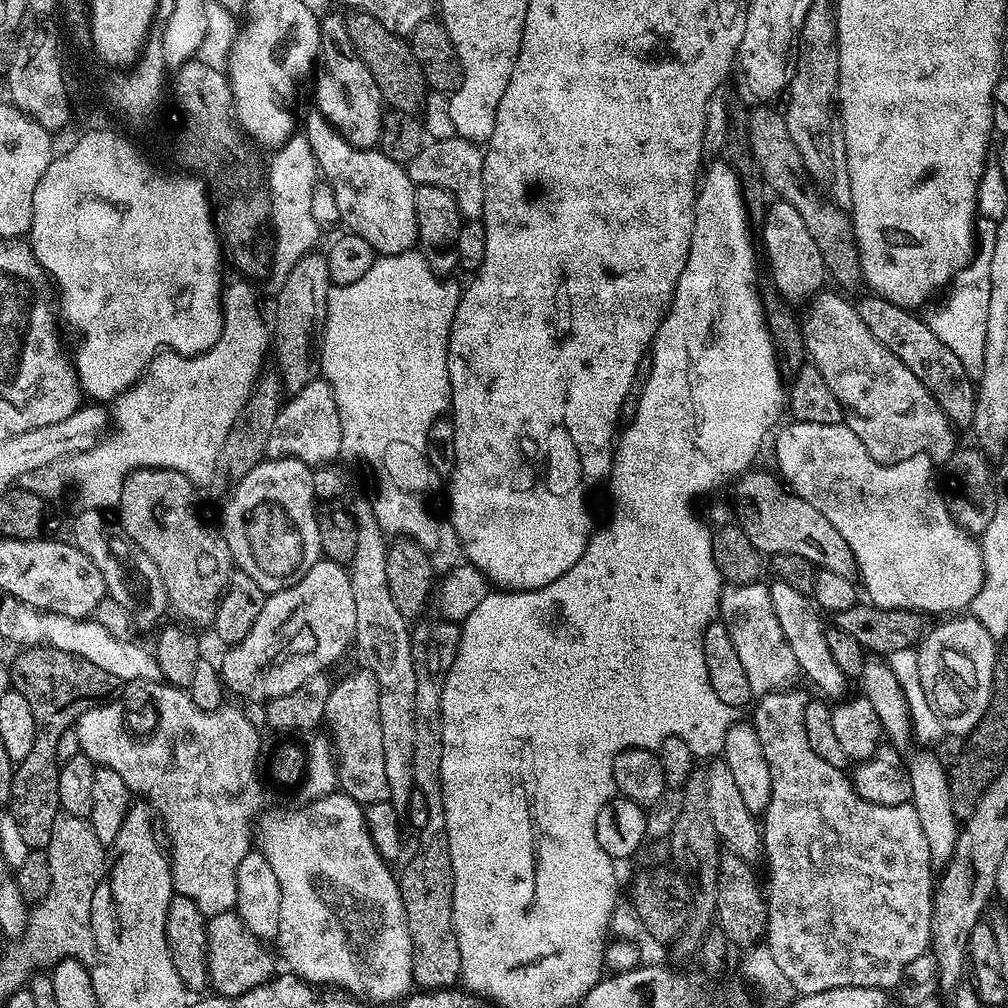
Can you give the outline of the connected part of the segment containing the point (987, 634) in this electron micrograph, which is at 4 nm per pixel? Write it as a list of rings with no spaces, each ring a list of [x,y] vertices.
[[[970,614],[961,615],[959,618],[948,618],[945,624],[940,624],[936,629],[929,631],[918,645],[918,674],[921,675],[922,690],[925,692],[926,702],[930,710],[934,712],[943,731],[950,737],[967,737],[973,732],[986,714],[986,706],[992,697],[992,675],[996,665],[996,654],[998,651],[997,641],[992,641],[993,633],[982,626]]]

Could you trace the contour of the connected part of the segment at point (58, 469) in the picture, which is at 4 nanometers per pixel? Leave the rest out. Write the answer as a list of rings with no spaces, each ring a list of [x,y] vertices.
[[[244,278],[227,285],[222,292],[224,317],[218,342],[210,351],[199,354],[181,354],[171,350],[157,354],[143,369],[135,384],[125,387],[117,395],[110,408],[110,431],[93,448],[82,454],[73,454],[65,460],[50,462],[50,466],[22,474],[19,487],[26,492],[38,494],[41,500],[51,502],[63,494],[64,488],[76,491],[76,500],[81,509],[99,509],[117,498],[117,489],[132,472],[143,468],[163,468],[184,474],[195,486],[211,485],[216,473],[218,454],[230,426],[246,406],[257,383],[265,371],[264,359],[270,356],[270,328],[264,325],[264,316],[260,313],[260,300]]]

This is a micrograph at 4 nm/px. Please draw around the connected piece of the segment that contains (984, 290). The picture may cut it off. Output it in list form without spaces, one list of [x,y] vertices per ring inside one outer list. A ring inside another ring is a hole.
[[[981,219],[974,233],[978,247],[968,262],[968,267],[956,275],[948,301],[933,316],[927,317],[930,330],[946,342],[946,347],[962,362],[962,370],[973,382],[979,381],[982,374],[982,358],[986,358],[986,318],[990,314],[990,254],[994,254],[994,238],[996,237],[995,220]]]

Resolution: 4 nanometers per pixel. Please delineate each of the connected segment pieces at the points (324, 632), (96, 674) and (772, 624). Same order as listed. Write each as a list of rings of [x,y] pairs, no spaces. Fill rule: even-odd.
[[[321,559],[314,566],[310,566],[310,570],[306,570],[306,574],[294,586],[290,586],[281,592],[273,592],[265,599],[262,606],[262,614],[258,614],[258,618],[254,622],[254,630],[250,630],[250,634],[242,640],[240,644],[231,645],[227,649],[228,652],[224,656],[224,661],[219,661],[220,676],[224,680],[224,687],[229,693],[232,692],[236,696],[245,696],[245,701],[261,701],[267,702],[278,698],[282,694],[290,694],[290,690],[298,690],[298,686],[302,686],[302,682],[306,682],[306,678],[314,678],[321,674],[327,673],[328,667],[343,654],[347,648],[353,647],[356,639],[356,623],[354,622],[354,586],[349,569],[343,564],[334,562],[333,560]]]
[[[32,646],[17,652],[20,653],[10,660],[10,684],[15,692],[26,698],[30,714],[34,714],[36,729],[30,754],[26,754],[26,758],[16,765],[10,815],[18,822],[18,830],[29,850],[44,850],[50,842],[54,818],[62,812],[58,798],[60,760],[55,753],[58,740],[75,725],[79,716],[86,714],[86,710],[113,703],[119,692],[121,695],[122,681],[94,666],[94,662],[86,662],[86,658],[78,658],[57,648]]]
[[[764,582],[729,587],[721,595],[718,613],[726,630],[730,630],[734,650],[738,650],[738,659],[746,669],[750,690],[756,698],[771,692],[787,692],[795,689],[796,679],[799,681],[802,676],[798,658],[794,658],[794,654],[790,651],[790,642],[786,642],[786,634],[782,634],[782,626],[778,626],[778,614],[774,614],[774,602],[768,589],[769,585]]]

